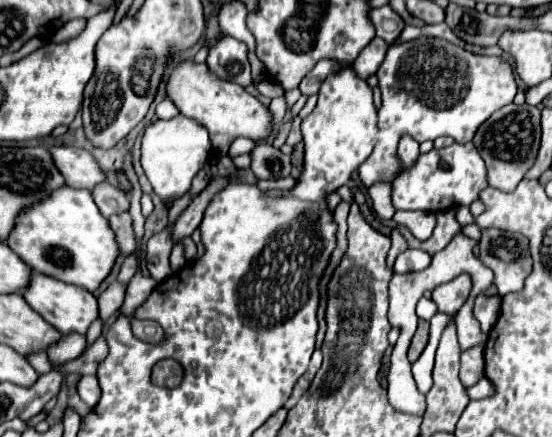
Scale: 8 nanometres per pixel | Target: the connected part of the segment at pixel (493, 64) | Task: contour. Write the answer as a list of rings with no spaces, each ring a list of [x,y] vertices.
[[[432,36],[392,44],[376,76],[382,90],[382,106],[378,110],[376,146],[360,166],[360,180],[366,188],[378,180],[394,178],[400,168],[397,146],[404,134],[410,134],[416,142],[436,140],[438,136],[450,136],[462,144],[470,142],[490,114],[510,104],[516,96],[516,74],[508,60],[472,54]]]

